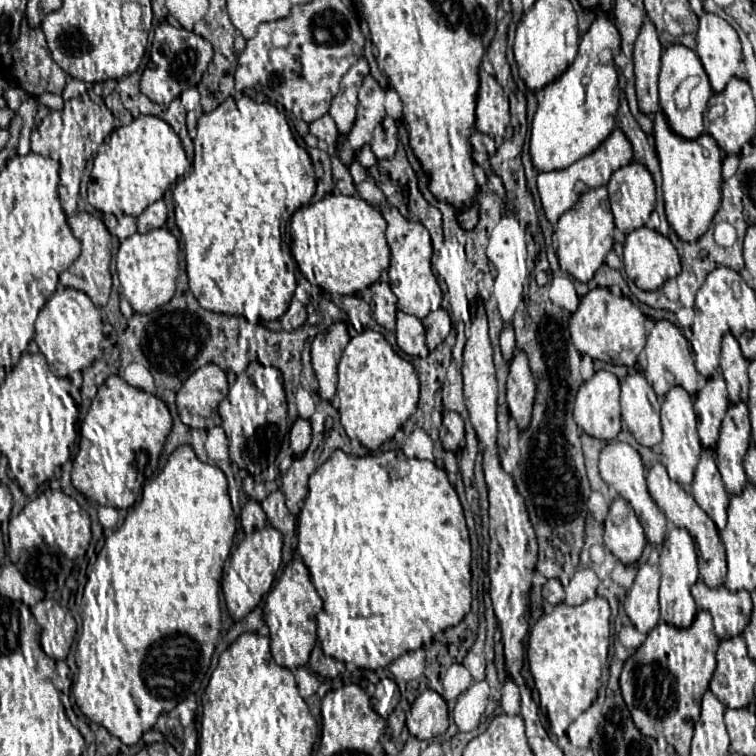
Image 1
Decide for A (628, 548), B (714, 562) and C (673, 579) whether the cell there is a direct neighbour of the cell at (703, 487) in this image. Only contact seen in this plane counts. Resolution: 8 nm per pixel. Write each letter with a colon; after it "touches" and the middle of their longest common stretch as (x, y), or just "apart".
A: apart
B: touches (703, 510)
C: apart

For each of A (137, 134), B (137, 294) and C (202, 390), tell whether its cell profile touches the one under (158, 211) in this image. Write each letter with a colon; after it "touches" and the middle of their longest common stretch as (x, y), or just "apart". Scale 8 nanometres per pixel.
A: touches (148, 206)
B: touches (151, 230)
C: apart

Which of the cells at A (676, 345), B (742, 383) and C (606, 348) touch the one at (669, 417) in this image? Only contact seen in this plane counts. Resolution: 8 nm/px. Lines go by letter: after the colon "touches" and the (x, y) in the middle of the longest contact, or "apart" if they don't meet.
A: touches (678, 386)
B: apart
C: apart

